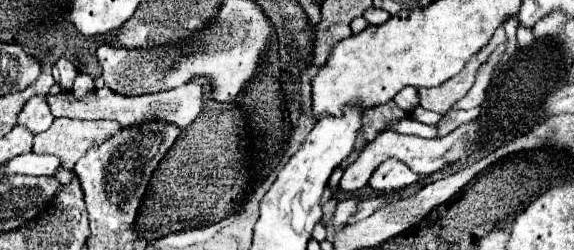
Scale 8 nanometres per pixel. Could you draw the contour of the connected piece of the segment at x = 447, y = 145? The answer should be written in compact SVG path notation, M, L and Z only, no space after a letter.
M473 120L473 122L467 122L467 124L459 126L455 132L451 132L451 134L447 134L443 138L435 138L435 140L427 140L427 138L421 138L421 136L405 136L405 134L399 134L399 132L387 130L383 134L379 134L377 140L373 140L373 144L367 144L361 150L359 158L345 168L339 186L341 186L341 190L347 190L347 192L355 192L355 190L363 188L369 182L369 178L371 178L373 170L377 168L377 164L381 164L383 160L387 160L391 156L401 160L403 164L407 164L419 176L429 176L435 170L443 168L445 164L451 164L455 160L461 160L465 156L469 156L473 150L479 148L479 142L491 138L491 136L479 134L479 128L481 128L481 122Z

